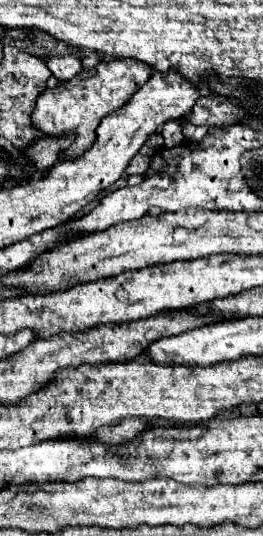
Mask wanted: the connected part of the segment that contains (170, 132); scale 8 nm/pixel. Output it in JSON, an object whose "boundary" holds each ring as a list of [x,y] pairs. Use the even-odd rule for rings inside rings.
{"boundary":[[[170,120],[163,126],[161,132],[164,138],[164,147],[172,148],[176,145],[183,143],[184,136],[182,134],[182,128],[176,120]]]}

